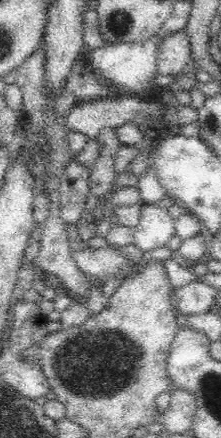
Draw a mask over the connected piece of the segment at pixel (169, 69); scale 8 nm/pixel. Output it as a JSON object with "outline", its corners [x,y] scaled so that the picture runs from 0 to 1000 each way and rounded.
{"outline":[[[833,73],[756,78],[710,103],[715,171],[801,171],[837,162],[864,135],[860,96]]]}

